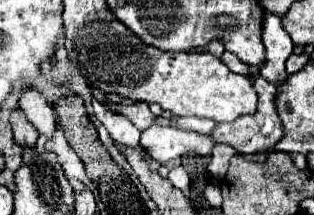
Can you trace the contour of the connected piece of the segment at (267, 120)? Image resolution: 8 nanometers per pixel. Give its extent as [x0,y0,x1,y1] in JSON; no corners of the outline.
[211,76,283,154]

